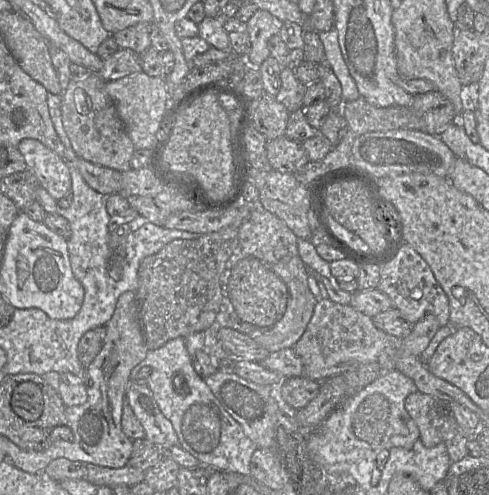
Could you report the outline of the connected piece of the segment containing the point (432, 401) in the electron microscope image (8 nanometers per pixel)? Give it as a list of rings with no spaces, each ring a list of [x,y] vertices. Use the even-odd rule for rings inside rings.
[[[419,391],[405,400],[405,409],[418,426],[419,439],[426,448],[445,443],[462,433],[446,402]]]

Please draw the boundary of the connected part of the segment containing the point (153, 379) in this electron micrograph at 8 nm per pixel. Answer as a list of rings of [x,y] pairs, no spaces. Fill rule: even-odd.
[[[174,338],[157,349],[149,350],[144,360],[140,362],[140,367],[145,366],[151,368],[151,375],[142,377],[138,383],[151,389],[161,412],[173,425],[178,437],[178,445],[198,459],[201,466],[220,471],[234,471],[243,475],[250,474],[250,460],[258,447],[246,436],[241,425],[224,409],[204,378],[196,372],[185,339]]]

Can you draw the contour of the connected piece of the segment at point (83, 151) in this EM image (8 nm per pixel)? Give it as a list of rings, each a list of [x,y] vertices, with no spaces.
[[[90,73],[87,77],[71,77],[66,90],[61,94],[62,121],[72,149],[81,158],[99,166],[120,172],[132,169],[131,159],[135,147],[120,119],[115,104],[106,92],[106,81],[98,73]]]

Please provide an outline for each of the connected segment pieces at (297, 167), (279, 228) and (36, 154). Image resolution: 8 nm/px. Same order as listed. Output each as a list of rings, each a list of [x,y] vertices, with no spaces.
[[[286,136],[268,141],[266,155],[270,168],[281,173],[297,174],[310,161],[302,143]]]
[[[252,206],[249,216],[238,229],[240,249],[267,265],[298,255],[295,234],[277,216],[262,206]]]
[[[33,138],[22,139],[17,147],[26,161],[27,169],[36,175],[40,186],[55,200],[72,192],[69,167],[57,153]]]

